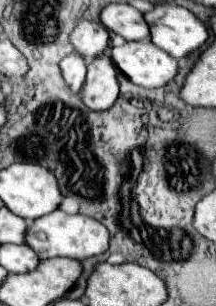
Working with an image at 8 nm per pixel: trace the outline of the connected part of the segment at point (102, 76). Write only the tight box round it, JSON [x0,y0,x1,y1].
[81,53,119,111]

